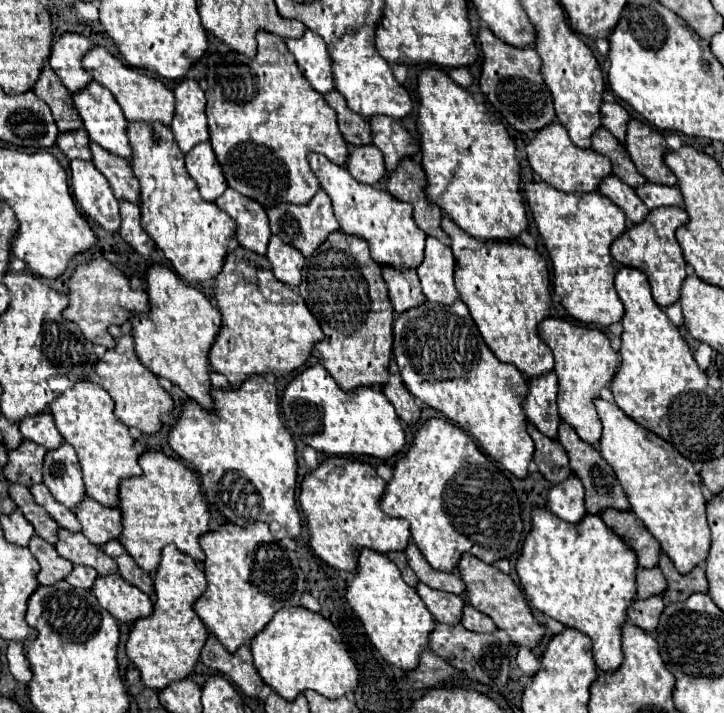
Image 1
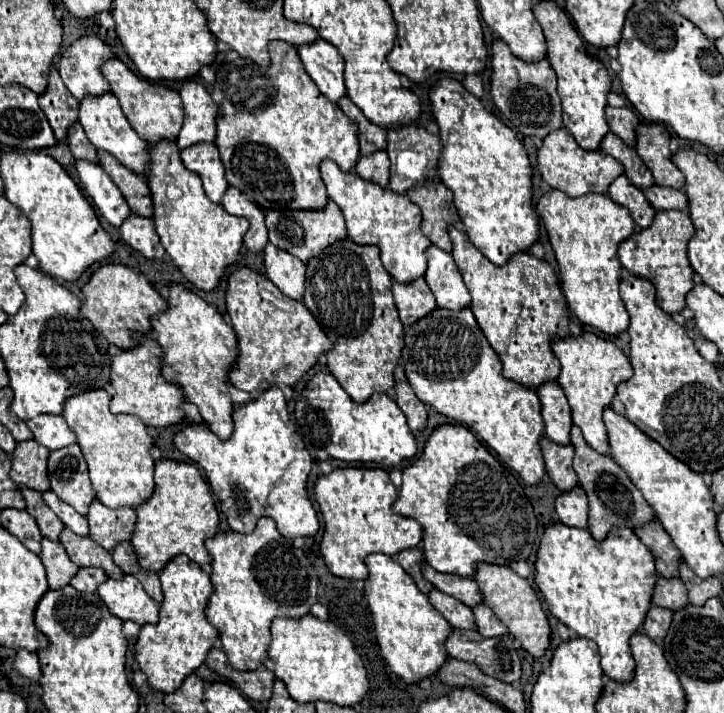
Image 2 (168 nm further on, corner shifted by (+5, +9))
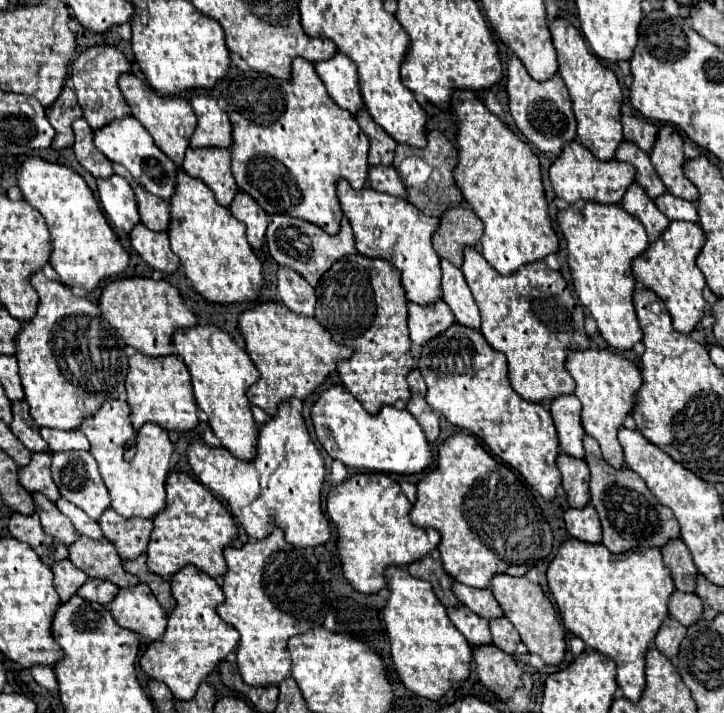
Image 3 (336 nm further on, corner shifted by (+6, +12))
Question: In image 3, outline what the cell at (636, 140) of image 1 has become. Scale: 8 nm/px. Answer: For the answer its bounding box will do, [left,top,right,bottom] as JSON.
[650,126,698,202]

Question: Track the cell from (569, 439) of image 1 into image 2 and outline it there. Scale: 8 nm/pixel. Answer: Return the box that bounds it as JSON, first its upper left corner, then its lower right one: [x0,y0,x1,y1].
[571,427,655,539]

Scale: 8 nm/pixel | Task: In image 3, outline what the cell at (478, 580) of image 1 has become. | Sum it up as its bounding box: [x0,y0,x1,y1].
[490,574,566,666]

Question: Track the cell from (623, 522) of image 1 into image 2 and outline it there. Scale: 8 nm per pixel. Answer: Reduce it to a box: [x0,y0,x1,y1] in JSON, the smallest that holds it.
[633,521,681,577]

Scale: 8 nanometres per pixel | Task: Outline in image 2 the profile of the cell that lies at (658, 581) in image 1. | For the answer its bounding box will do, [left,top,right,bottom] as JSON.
[651,575,687,611]

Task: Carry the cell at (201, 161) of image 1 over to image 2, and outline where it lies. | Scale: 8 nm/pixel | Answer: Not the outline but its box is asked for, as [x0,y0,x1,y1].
[181,143,227,203]

